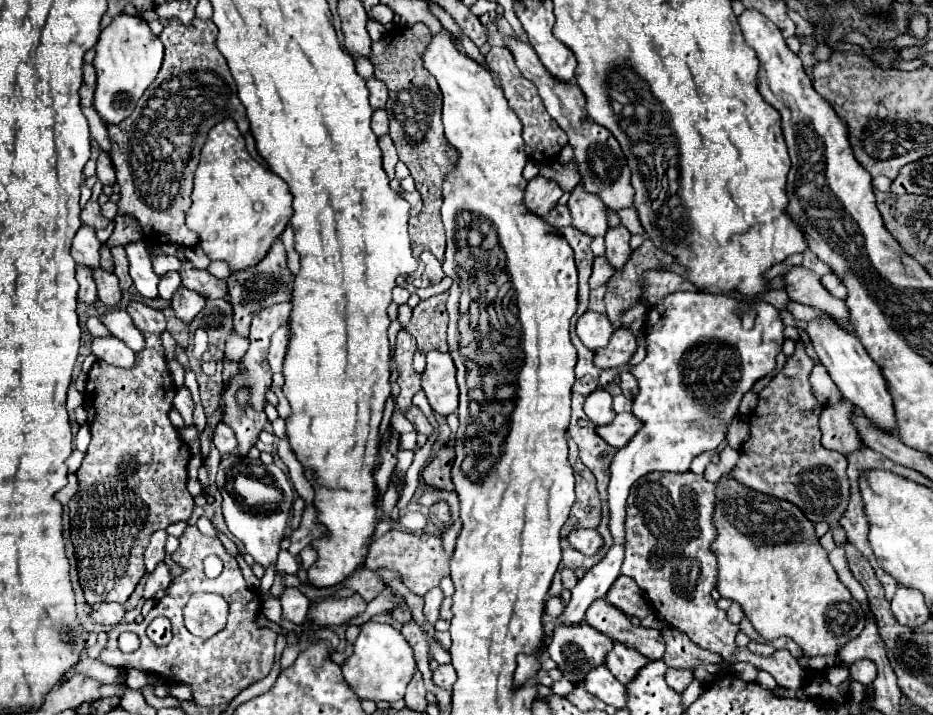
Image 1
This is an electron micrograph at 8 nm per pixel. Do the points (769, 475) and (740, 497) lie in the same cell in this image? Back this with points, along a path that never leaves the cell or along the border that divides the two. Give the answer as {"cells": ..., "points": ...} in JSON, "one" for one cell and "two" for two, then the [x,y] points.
{"cells":"two","points":[[729,477],[742,483],[742,486],[756,492],[782,500],[789,500],[802,510],[808,520],[815,523]]}

